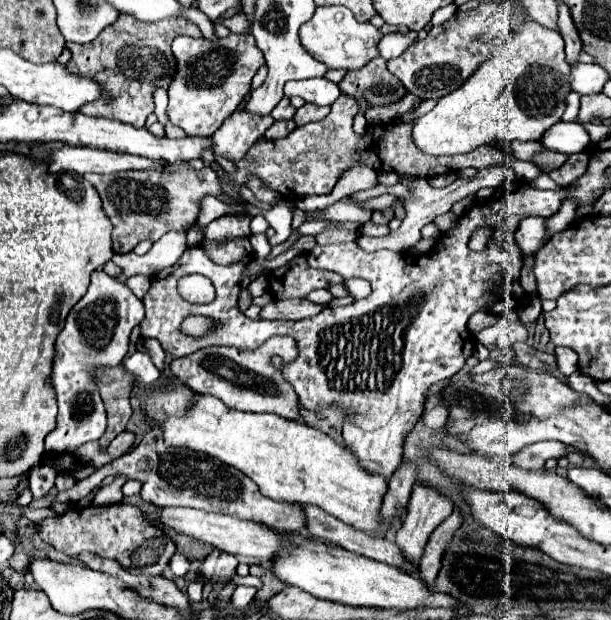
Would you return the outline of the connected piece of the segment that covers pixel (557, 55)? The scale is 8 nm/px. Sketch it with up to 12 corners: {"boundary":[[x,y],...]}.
{"boundary":[[558,32],[514,40],[414,122],[424,154],[540,140],[570,64]]}

